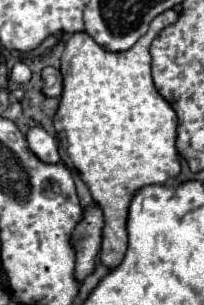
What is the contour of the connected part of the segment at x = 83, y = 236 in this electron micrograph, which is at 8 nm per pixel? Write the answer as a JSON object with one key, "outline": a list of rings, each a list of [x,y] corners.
{"outline":[[[96,204],[84,212],[82,222],[72,234],[72,244],[76,246],[76,278],[84,280],[94,270],[94,258],[100,250],[102,240],[102,212]]]}

